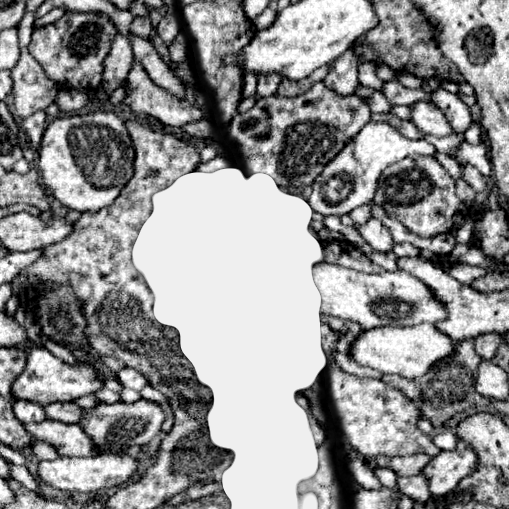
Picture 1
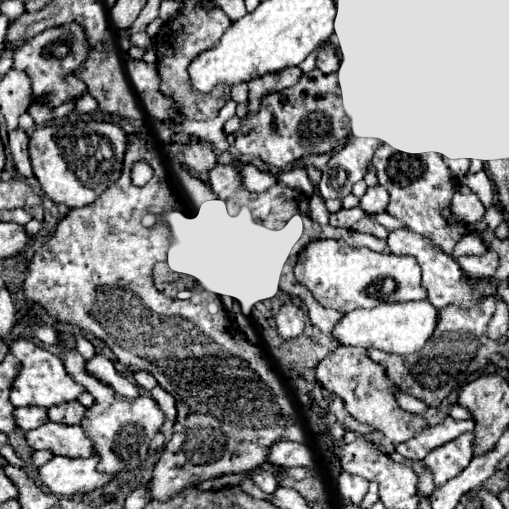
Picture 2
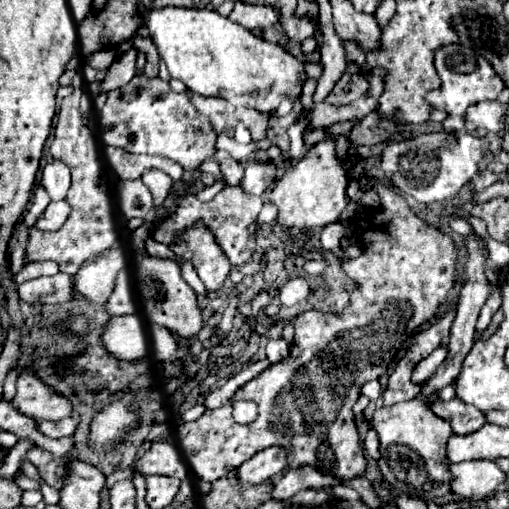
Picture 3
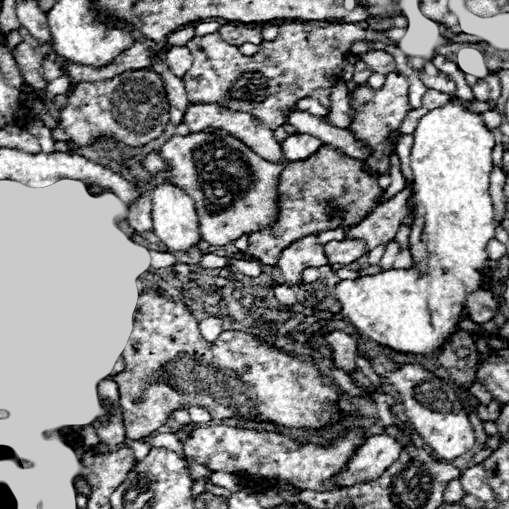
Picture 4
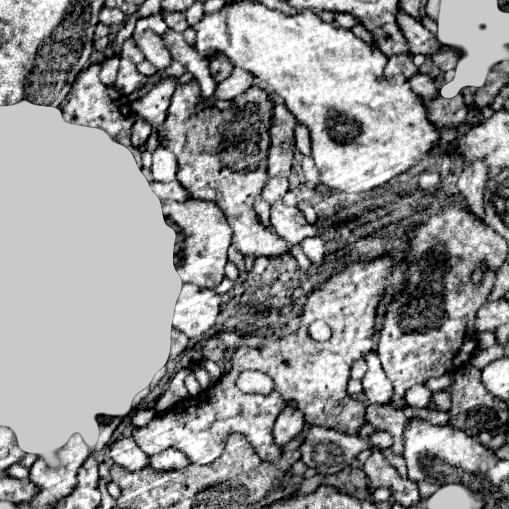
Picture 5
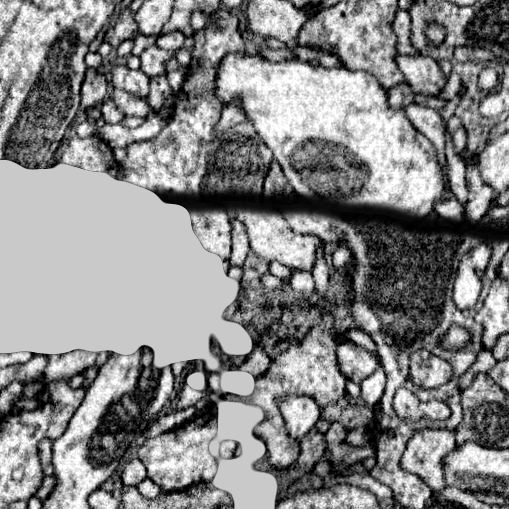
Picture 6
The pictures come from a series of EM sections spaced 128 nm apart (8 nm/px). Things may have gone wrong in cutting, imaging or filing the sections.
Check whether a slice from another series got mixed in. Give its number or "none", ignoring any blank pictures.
none

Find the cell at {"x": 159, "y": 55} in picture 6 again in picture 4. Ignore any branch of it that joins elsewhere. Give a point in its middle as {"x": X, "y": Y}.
{"x": 432, "y": 99}

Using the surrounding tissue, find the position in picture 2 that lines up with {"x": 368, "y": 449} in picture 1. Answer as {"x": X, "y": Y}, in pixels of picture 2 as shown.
{"x": 388, "y": 428}

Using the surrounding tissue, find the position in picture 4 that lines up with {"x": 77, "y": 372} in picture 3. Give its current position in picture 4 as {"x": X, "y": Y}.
{"x": 98, "y": 126}

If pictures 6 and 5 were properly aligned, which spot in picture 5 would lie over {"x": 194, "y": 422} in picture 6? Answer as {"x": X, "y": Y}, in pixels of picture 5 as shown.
{"x": 188, "y": 406}

